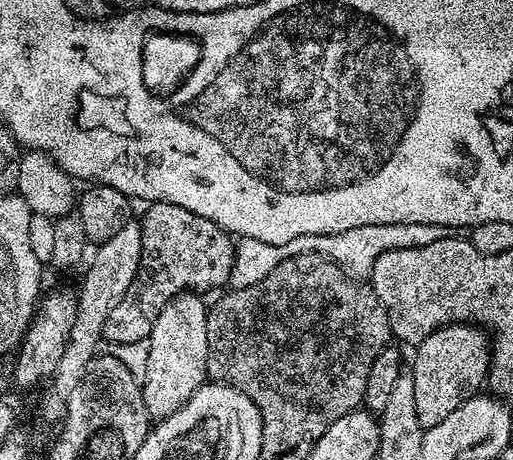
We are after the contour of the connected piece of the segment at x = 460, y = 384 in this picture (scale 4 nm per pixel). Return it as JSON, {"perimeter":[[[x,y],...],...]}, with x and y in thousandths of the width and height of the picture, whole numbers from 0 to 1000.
{"perimeter":[[[893,700],[864,709],[807,754],[809,789],[797,796],[805,817],[805,861],[813,870],[813,913],[830,930],[860,922],[883,887],[936,854],[957,796],[957,746],[947,717]]]}

